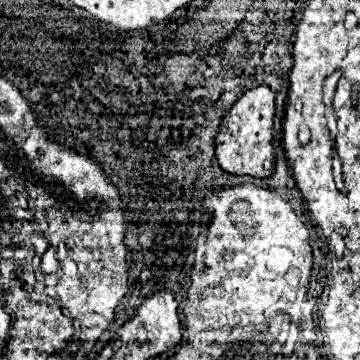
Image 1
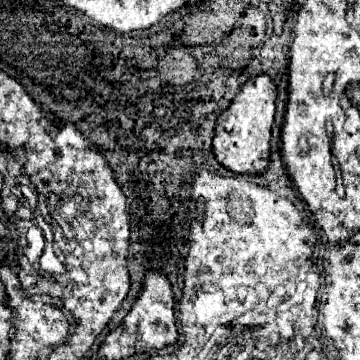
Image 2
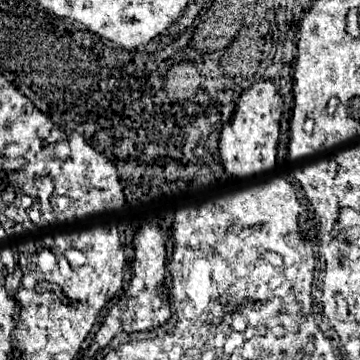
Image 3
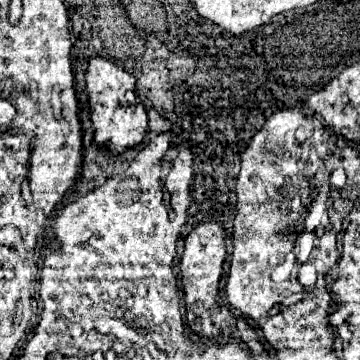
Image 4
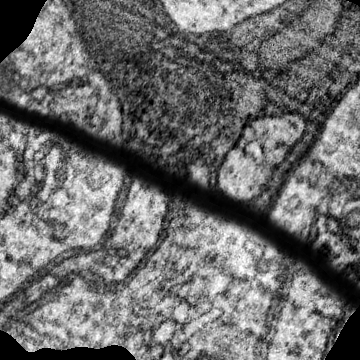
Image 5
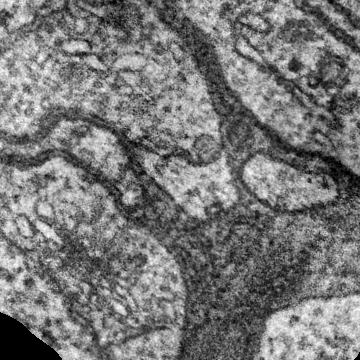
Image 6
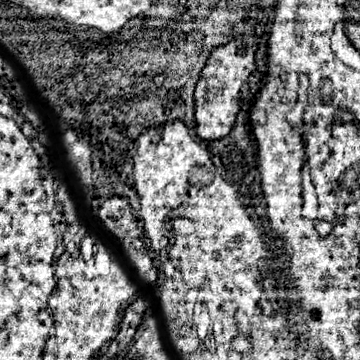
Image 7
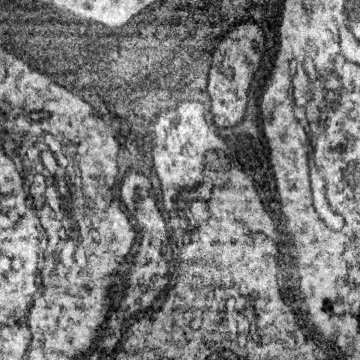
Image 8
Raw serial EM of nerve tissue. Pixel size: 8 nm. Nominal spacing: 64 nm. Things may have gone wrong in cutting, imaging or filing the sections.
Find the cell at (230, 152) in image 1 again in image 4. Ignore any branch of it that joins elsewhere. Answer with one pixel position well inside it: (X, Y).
(116, 126)

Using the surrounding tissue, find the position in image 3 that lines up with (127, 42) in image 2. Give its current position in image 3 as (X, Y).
(132, 57)

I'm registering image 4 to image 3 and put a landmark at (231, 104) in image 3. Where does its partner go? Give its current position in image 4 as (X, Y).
(133, 89)

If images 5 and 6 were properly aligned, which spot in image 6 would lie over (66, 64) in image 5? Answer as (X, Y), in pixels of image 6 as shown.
(154, 348)

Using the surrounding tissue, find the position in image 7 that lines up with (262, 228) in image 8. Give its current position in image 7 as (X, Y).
(242, 239)

